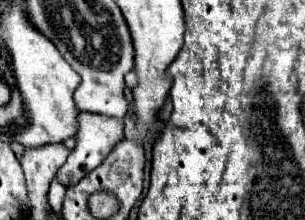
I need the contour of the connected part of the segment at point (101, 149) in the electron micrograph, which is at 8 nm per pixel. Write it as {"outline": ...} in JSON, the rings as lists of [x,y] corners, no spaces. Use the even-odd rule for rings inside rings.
{"outline":[[[80,113],[76,147],[70,151],[68,161],[60,167],[60,183],[76,185],[86,173],[94,171],[114,145],[124,137],[124,123],[106,115]]]}

